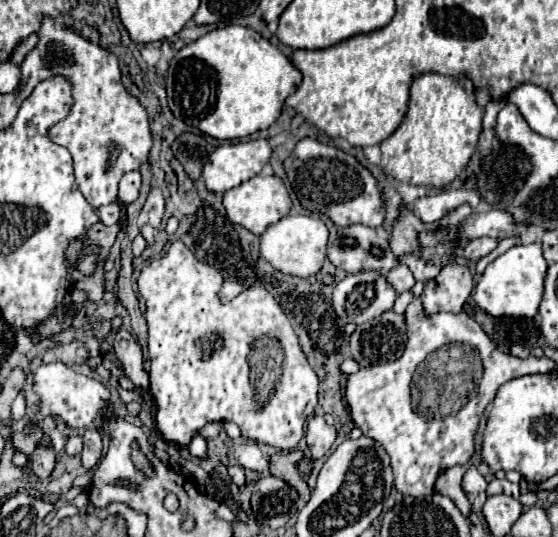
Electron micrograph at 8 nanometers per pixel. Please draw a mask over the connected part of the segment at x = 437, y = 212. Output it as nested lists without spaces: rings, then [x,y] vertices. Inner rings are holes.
[[[462,186],[458,190],[444,190],[430,198],[418,198],[414,200],[414,210],[416,214],[420,214],[422,222],[432,224],[462,204],[470,204],[472,208],[476,208],[480,204],[480,198],[476,196],[474,190],[468,190]]]

